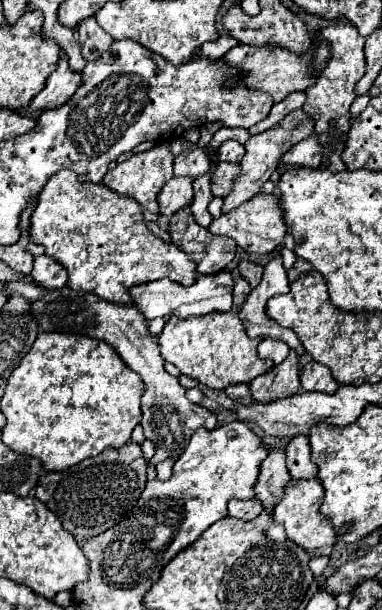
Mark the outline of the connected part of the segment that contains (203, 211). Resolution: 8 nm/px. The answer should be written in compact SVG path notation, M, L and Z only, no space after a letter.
M194 195L190 209L194 210L194 216L196 216L198 224L210 226L212 216L210 216L210 212L208 212L208 204L212 198L213 195Z

